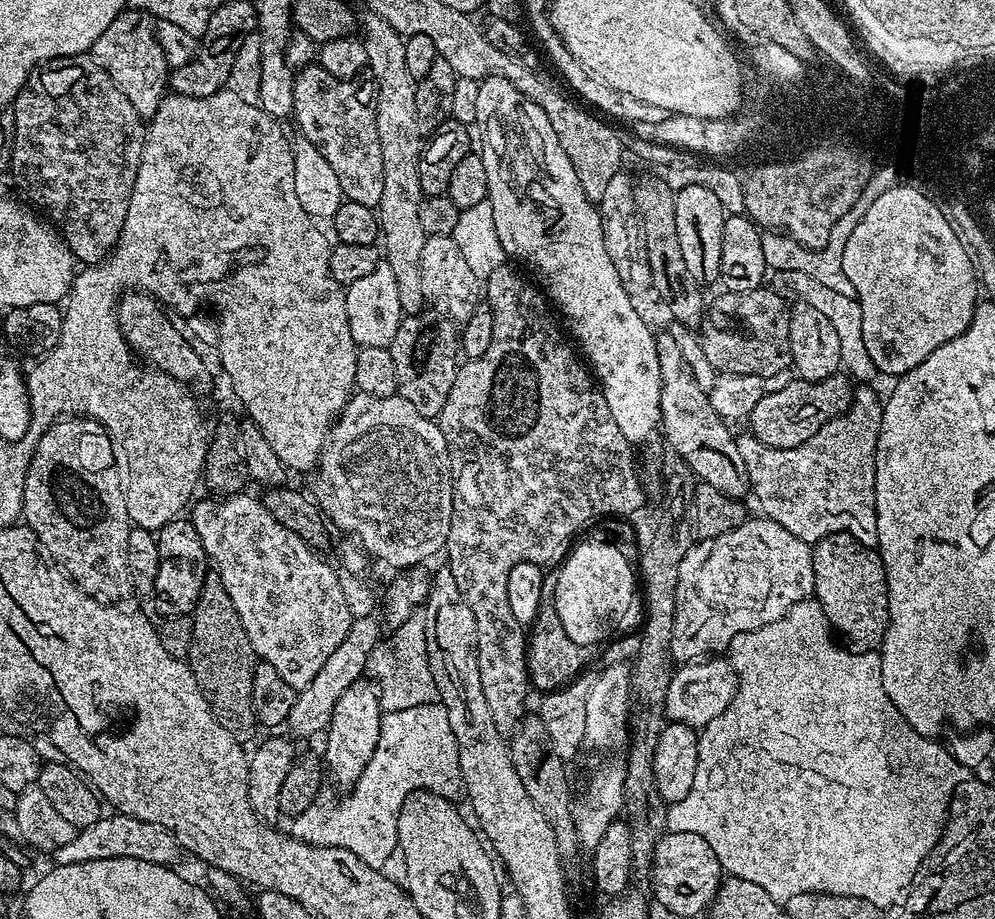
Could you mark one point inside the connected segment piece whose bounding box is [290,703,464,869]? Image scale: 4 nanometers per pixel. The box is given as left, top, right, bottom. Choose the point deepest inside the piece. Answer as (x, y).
(416, 750)

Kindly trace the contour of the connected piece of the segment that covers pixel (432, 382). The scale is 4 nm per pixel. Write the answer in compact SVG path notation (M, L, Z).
M425 310L415 316L404 316L390 345L394 370L398 373L397 393L406 398L423 416L439 417L446 406L446 394L454 386L458 367L458 328L442 312Z

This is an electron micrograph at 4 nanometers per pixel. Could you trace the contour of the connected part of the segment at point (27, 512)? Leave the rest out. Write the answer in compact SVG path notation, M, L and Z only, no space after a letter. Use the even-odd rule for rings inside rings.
M61 418L40 436L24 479L23 523L35 532L39 547L62 566L72 583L97 598L111 597L108 595L128 578L126 542L134 525L126 510L125 485L121 469L116 469L116 460L118 464L112 438L97 420Z

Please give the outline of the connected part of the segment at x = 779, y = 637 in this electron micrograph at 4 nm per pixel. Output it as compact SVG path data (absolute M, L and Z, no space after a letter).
M814 598L790 606L782 618L758 630L738 634L726 645L726 652L727 659L736 671L736 693L730 706L726 706L726 710L700 732L694 786L690 786L690 794L686 794L682 802L667 805L667 831L702 834L702 838L710 842L714 854L718 854L721 869L728 876L746 878L746 882L762 886L770 898L781 902L794 898L794 894L825 892L850 898L868 896L869 900L877 903L888 903L896 896L898 888L908 883L908 877L912 876L920 857L927 852L936 834L940 833L948 817L953 785L960 780L965 768L945 745L943 748L939 744L939 739L918 734L918 730L914 730L914 726L910 726L902 714L898 714L898 706L890 702L890 694L886 694L886 686L882 686L879 651L853 652L837 643L822 606Z

